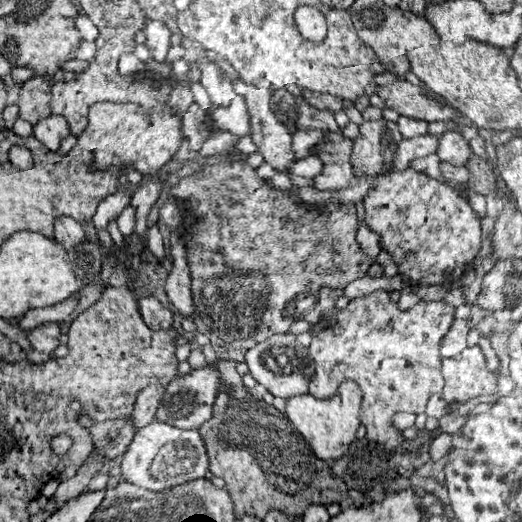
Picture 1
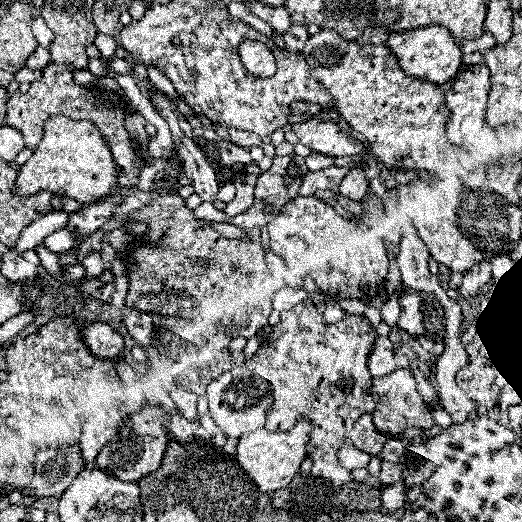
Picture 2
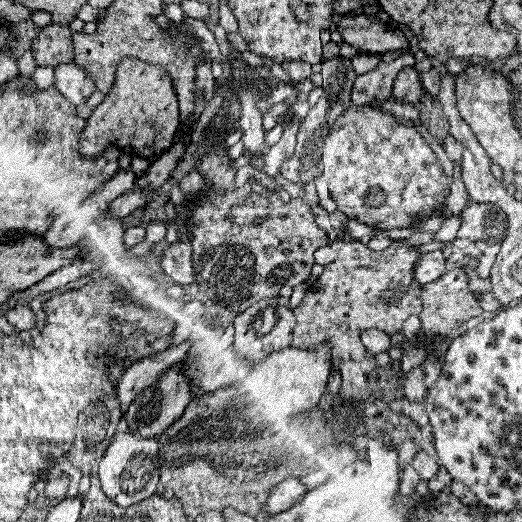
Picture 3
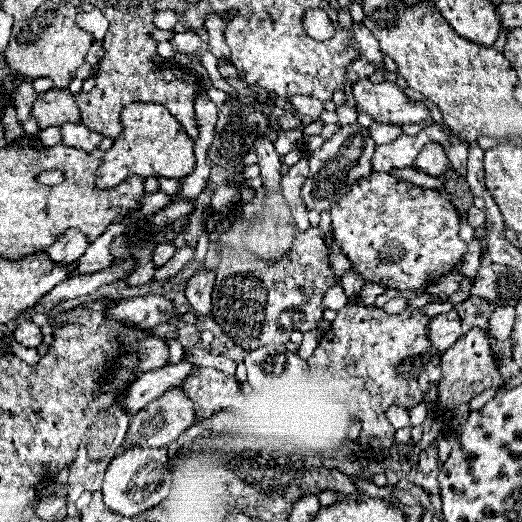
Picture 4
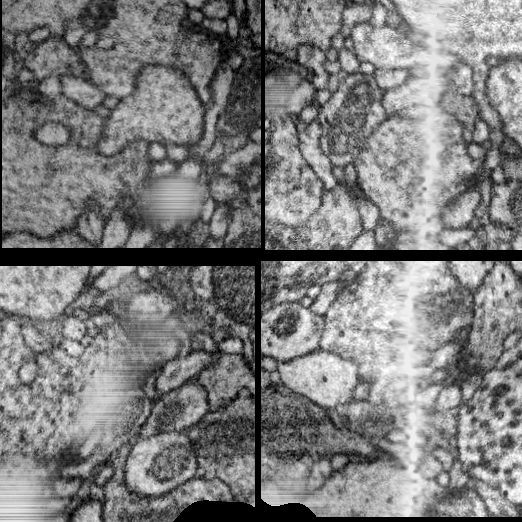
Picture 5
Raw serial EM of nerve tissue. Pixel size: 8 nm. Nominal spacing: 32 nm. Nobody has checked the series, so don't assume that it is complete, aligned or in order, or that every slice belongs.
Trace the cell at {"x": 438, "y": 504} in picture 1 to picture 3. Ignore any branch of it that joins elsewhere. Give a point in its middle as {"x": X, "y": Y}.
{"x": 409, "y": 450}

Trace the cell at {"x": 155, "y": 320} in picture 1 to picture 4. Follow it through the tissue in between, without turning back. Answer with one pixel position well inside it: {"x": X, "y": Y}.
{"x": 145, "y": 312}

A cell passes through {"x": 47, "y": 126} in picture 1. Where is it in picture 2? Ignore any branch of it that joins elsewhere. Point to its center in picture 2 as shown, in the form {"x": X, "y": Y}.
{"x": 6, "y": 142}

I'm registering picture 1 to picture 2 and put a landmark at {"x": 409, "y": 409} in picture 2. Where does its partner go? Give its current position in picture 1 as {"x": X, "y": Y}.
{"x": 477, "y": 381}

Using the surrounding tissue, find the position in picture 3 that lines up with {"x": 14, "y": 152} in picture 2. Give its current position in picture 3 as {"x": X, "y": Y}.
{"x": 82, "y": 94}

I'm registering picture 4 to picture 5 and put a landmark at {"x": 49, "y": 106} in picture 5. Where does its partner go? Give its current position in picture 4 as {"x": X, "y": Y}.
{"x": 49, "y": 153}

